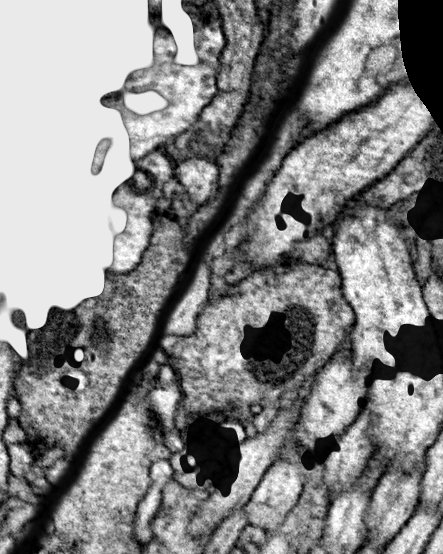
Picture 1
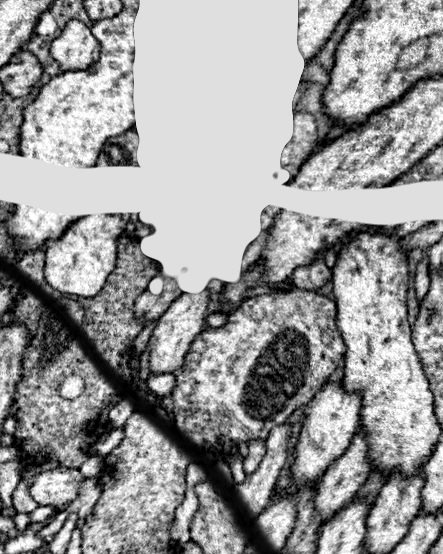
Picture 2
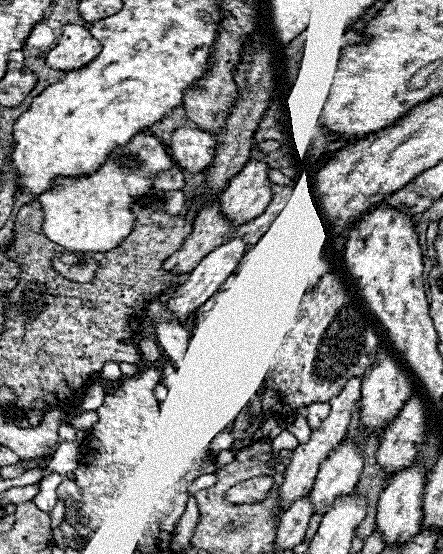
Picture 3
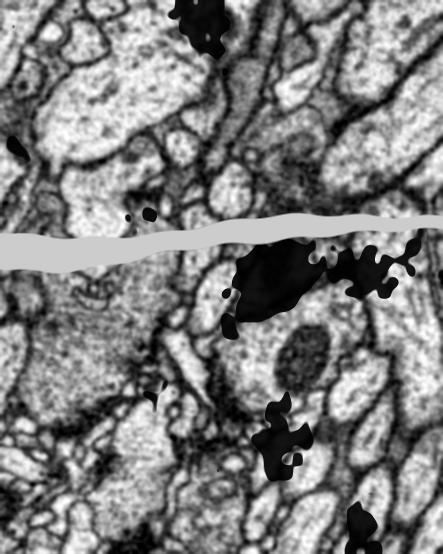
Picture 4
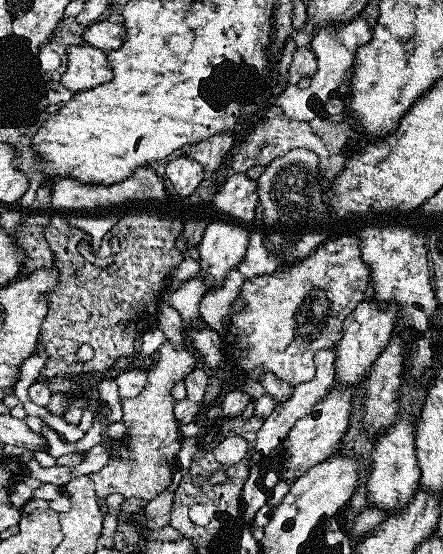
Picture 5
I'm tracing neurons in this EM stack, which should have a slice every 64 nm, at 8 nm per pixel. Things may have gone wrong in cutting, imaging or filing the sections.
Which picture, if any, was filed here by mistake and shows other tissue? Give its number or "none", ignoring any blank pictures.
none

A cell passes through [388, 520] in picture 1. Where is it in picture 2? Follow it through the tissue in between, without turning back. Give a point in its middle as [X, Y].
[399, 503]

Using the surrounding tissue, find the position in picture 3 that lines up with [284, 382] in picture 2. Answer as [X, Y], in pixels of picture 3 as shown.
[343, 355]

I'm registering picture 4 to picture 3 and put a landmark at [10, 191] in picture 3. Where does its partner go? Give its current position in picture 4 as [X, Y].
[27, 186]

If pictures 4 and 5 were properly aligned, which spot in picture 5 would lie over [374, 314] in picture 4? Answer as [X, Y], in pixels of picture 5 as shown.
[371, 277]

